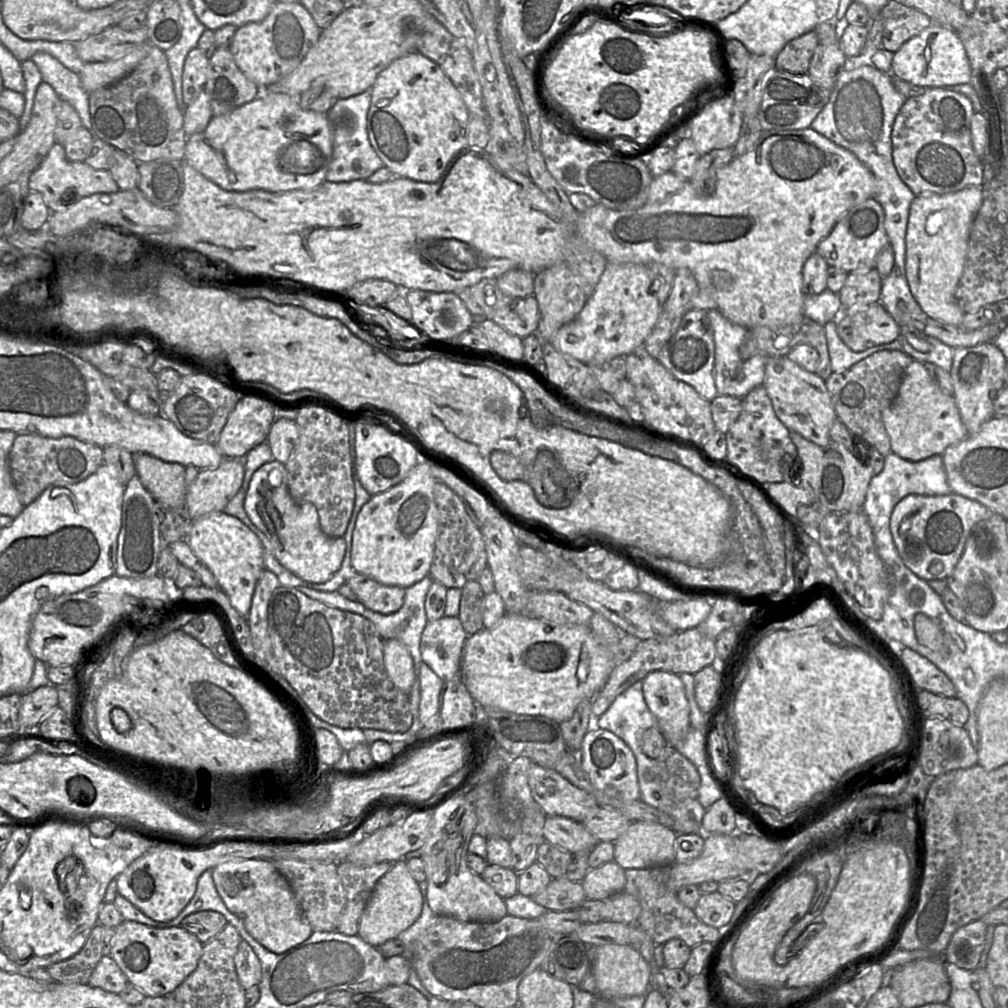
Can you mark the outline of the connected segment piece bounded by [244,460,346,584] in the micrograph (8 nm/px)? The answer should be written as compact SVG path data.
M272 460L253 474L244 500L244 510L271 543L279 563L298 578L322 584L340 569L346 549L344 537L326 536L321 530L314 505L298 503L291 497L287 471L282 463Z

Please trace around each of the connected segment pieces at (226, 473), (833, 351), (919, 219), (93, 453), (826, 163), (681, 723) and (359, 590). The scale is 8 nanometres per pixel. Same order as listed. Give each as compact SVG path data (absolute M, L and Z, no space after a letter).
M224 459L217 468L200 470L186 491L192 523L204 515L223 511L240 490L243 478L243 459Z
M835 320L829 321L824 325L827 339L828 352L830 357L831 369L834 373L842 373L860 360L882 350L903 351L903 346L899 339L887 344L873 345L861 352L854 352L848 348L840 339L837 333Z
M982 187L966 188L947 194L916 196L910 206L906 231L906 279L912 296L926 315L952 326L961 326L964 313L955 300L955 291L962 275L968 252L972 223L983 202Z
M18 434L8 455L11 478L24 507L35 501L50 485L81 482L95 473L102 464L103 448L70 436L47 438Z
M809 128L800 129L800 130L769 130L763 131L760 135L759 139L749 150L747 153L740 157L734 157L729 164L725 167L719 169L716 174L716 185L713 193L710 194L698 194L695 189L692 187L689 179L683 179L678 177L673 171L668 171L660 176L653 177L650 187L649 194L645 204L636 209L628 209L628 210L615 210L607 208L606 206L595 203L594 206L589 209L579 212L578 220L576 221L576 232L571 234L578 234L582 237L584 241L586 241L589 245L593 247L594 250L601 253L607 260L607 262L617 262L617 263L633 263L633 264L642 264L647 265L650 263L661 263L672 269L688 269L696 279L699 289L702 292L707 293L717 304L717 310L728 320L731 322L738 324L746 329L752 329L757 326L776 326L776 325L786 325L792 322L796 322L799 320L801 316L804 315L804 300L805 295L802 291L802 270L804 263L808 259L808 257L816 251L817 245L820 243L822 239L824 239L833 229L838 220L842 217L844 213L846 213L852 207L864 202L867 199L871 199L874 197L876 192L876 180L872 172L850 151L836 145L834 142L819 134L815 130Z
M652 671L643 680L643 696L650 712L657 718L658 728L667 740L675 746L681 742L690 728L690 706L680 676L667 671Z
M353 573L346 584L355 593L358 601L374 612L393 614L404 604L406 588L385 586L358 573Z

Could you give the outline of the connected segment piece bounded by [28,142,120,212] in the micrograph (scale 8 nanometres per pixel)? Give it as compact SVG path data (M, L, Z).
M55 142L40 165L31 172L30 191L42 194L50 212L66 211L80 199L97 193L116 193L120 189L108 170L96 170L85 162L68 159L64 147Z

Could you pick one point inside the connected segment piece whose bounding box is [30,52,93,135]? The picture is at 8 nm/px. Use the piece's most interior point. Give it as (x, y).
(67, 84)

